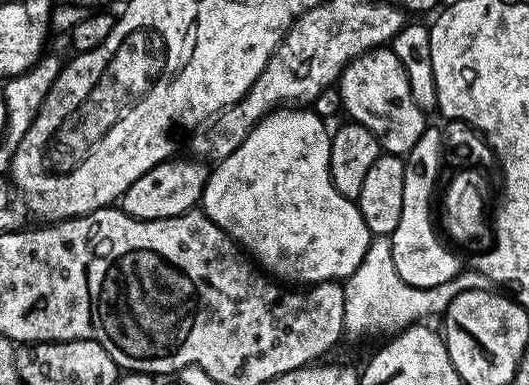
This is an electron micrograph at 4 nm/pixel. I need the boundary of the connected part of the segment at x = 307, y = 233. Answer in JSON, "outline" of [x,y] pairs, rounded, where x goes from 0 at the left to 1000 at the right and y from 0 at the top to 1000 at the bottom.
{"outline":[[[584,278],[518,283],[488,319],[420,418],[401,431],[388,494],[380,499],[378,540],[429,608],[503,712],[539,735],[571,730],[571,743],[601,740],[605,730],[650,732],[679,694],[701,608],[686,558],[662,514],[633,496],[622,452],[626,345],[614,314]]]}

